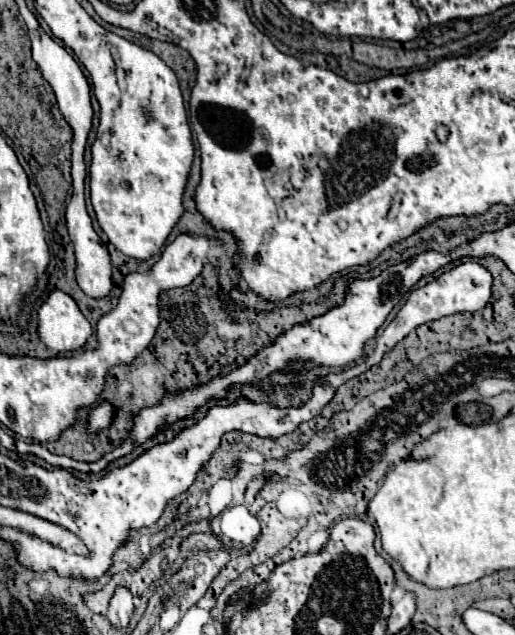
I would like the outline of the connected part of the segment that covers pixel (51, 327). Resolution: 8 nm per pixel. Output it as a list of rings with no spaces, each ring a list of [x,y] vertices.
[[[62,290],[50,292],[42,308],[38,310],[38,316],[40,340],[50,350],[78,350],[88,342],[92,334],[92,326],[86,320],[86,316],[80,312],[76,302]]]

